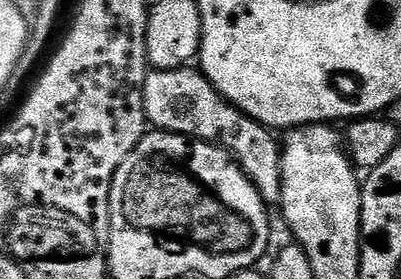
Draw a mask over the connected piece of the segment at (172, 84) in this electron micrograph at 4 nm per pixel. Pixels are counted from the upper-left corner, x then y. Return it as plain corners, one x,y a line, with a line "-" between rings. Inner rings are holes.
194,66
178,67
168,71
152,70
145,81
143,96
145,97
145,113
148,124
152,128
161,131
172,131
175,135
186,135
188,139
200,141
217,141
218,146
229,152
232,159
238,163
241,170
249,177
249,181
259,191
259,196
264,203
275,205
279,203
281,193
281,168
279,168
279,157
281,154
281,143
274,139
272,132
260,123
250,119
245,112
238,111
228,99
223,97
216,87
210,83
202,70

